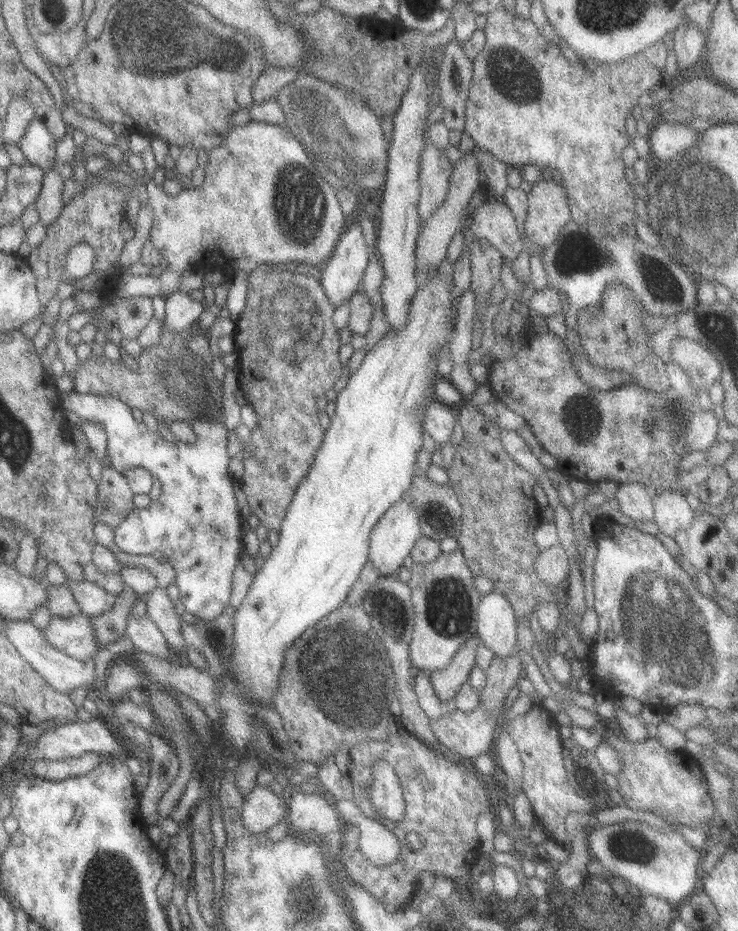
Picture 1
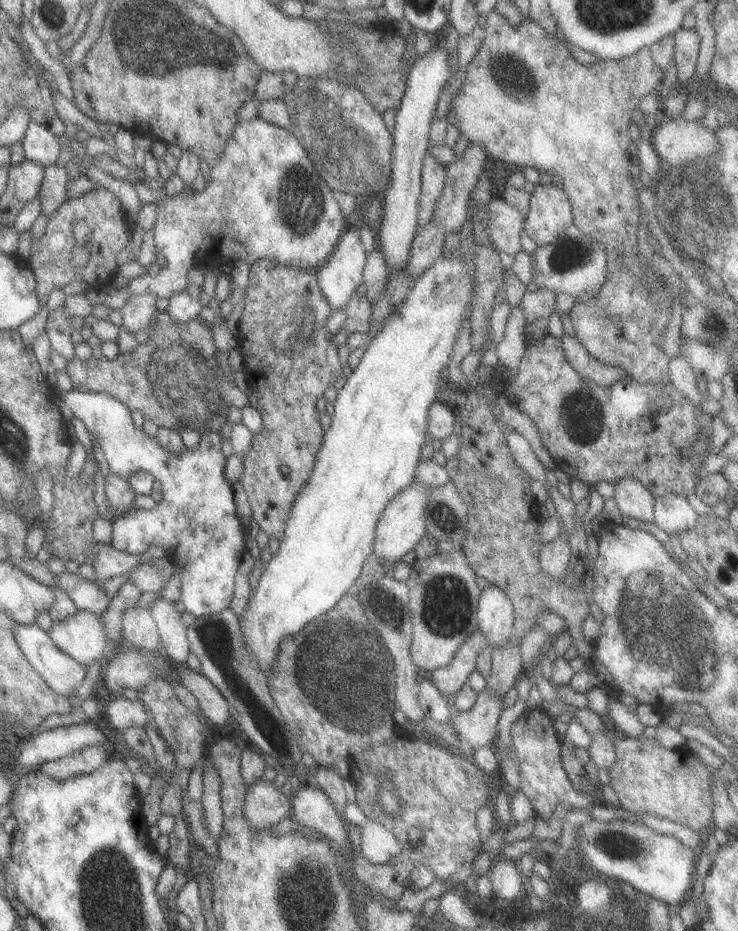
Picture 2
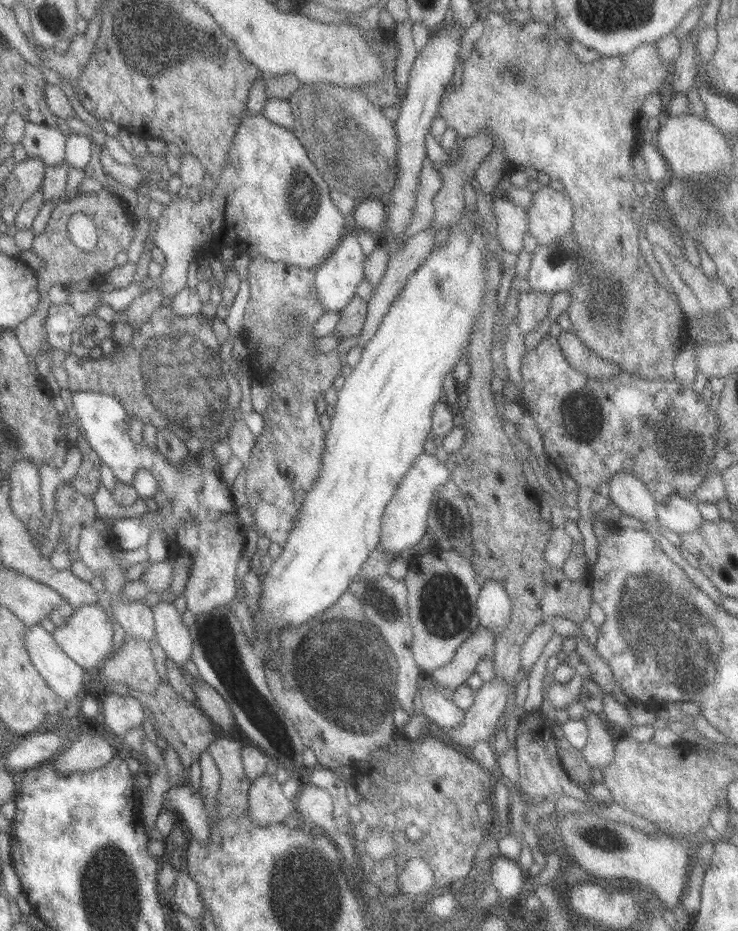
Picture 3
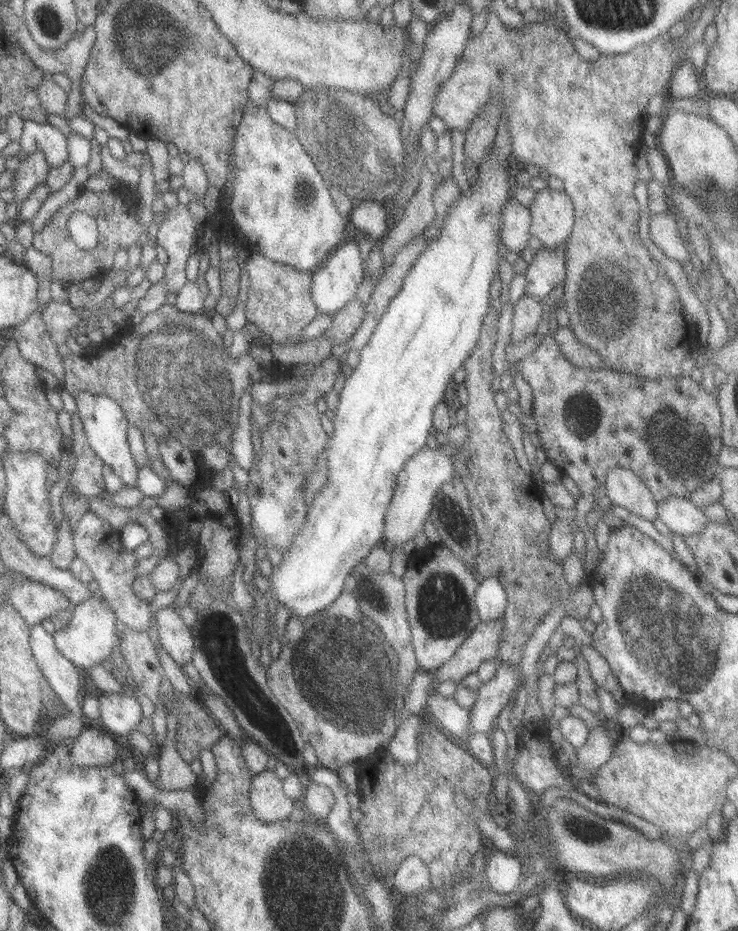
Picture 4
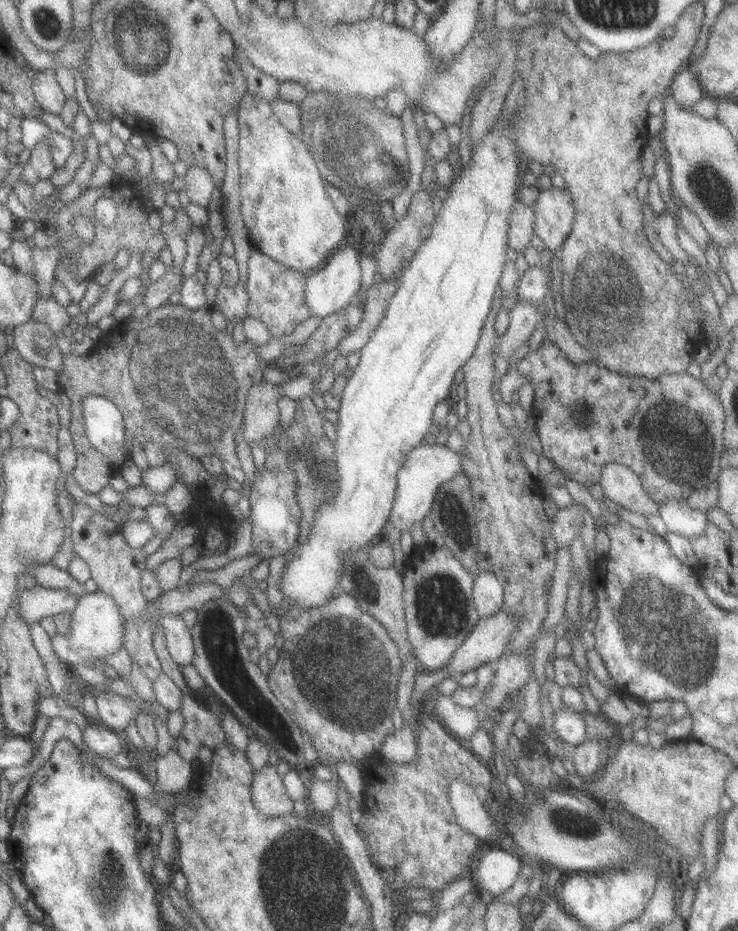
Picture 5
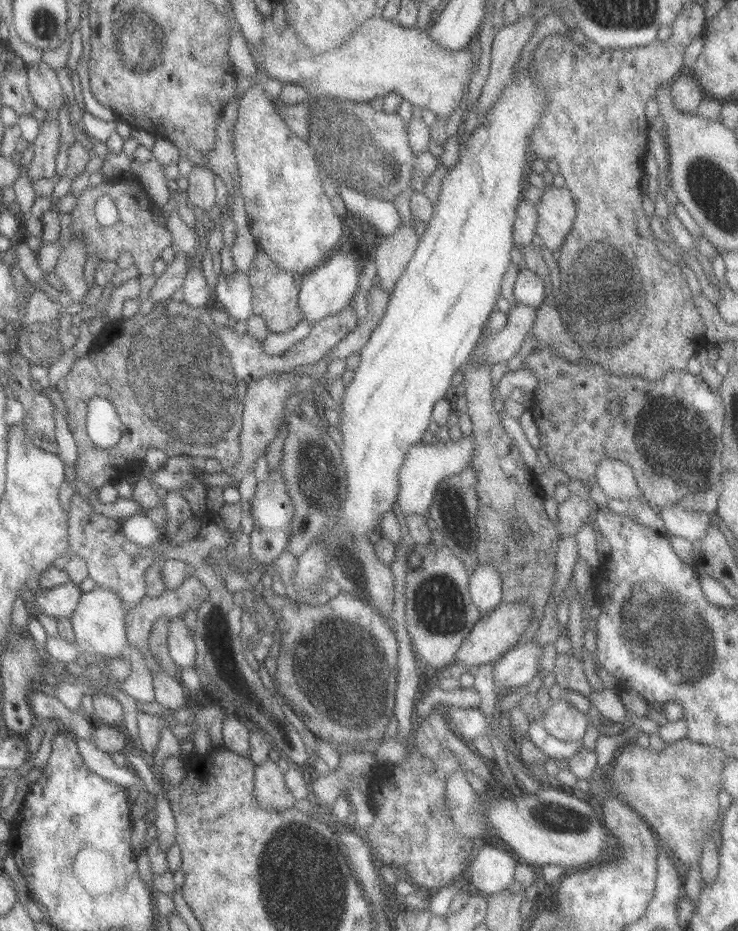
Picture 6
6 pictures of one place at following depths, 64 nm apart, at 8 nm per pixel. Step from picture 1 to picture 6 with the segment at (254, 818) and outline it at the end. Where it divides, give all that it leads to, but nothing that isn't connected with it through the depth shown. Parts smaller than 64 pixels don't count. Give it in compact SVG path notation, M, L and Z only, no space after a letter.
M269 758L254 766L252 788L259 807L265 811L285 811L296 801L285 788L283 774L279 771L277 763L273 763Z

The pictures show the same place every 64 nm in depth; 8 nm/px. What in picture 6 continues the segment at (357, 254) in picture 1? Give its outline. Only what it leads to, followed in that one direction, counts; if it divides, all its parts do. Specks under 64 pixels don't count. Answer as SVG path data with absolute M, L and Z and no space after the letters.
M333 251L321 265L304 274L299 293L297 293L297 308L301 312L301 321L312 325L325 316L335 314L345 308L356 294L359 274L358 261L350 251L347 253Z

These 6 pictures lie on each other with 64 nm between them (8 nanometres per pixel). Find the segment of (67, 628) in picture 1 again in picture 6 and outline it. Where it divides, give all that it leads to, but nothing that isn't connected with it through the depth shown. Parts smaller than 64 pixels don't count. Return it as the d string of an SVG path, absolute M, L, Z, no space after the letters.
M93 587L89 592L82 592L71 616L68 618L73 641L65 641L58 636L46 636L45 649L55 664L95 656L98 660L116 660L122 657L125 641L125 621L123 605L112 590Z

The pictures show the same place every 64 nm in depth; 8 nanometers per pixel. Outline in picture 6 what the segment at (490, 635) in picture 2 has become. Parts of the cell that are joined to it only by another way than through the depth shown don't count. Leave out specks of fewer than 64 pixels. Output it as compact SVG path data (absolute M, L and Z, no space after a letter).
M477 563L468 573L467 588L471 604L484 615L496 607L501 600L501 579L491 564Z

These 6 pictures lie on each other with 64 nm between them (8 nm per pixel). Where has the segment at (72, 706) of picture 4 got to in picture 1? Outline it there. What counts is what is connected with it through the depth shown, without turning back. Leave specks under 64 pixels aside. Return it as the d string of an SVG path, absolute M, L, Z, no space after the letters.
M3 620L3 633L9 639L9 643L15 647L19 656L33 668L34 672L53 690L61 693L68 693L70 690L83 688L84 685L92 683L94 678L93 657L87 660L77 660L59 652L49 646L43 639L43 633L32 623L27 621L6 621Z

